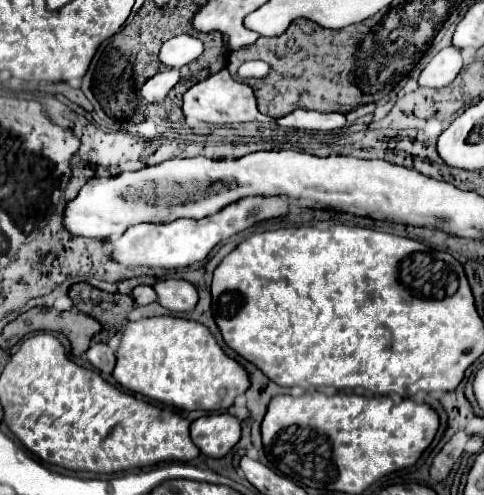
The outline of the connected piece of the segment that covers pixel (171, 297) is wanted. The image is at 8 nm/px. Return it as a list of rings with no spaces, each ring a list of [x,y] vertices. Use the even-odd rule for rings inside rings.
[[[183,279],[159,281],[153,285],[153,289],[159,297],[159,303],[173,313],[187,313],[199,301],[197,287],[189,281],[183,281]]]

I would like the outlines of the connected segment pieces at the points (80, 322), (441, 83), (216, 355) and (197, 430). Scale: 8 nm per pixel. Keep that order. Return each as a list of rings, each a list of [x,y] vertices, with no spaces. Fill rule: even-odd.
[[[33,307],[7,323],[3,329],[3,341],[15,345],[31,331],[61,331],[73,345],[73,355],[79,357],[89,349],[93,335],[101,331],[101,325],[81,311],[57,311],[53,307]]]
[[[449,45],[445,49],[441,49],[431,59],[431,63],[423,69],[423,73],[419,77],[419,85],[433,87],[433,89],[445,87],[445,85],[449,85],[457,77],[461,67],[463,67],[461,49],[457,49],[455,45]]]
[[[149,317],[141,321],[131,321],[125,327],[121,347],[117,349],[117,365],[113,369],[113,377],[129,391],[141,393],[153,401],[159,401],[163,405],[171,405],[185,411],[217,411],[217,409],[229,409],[233,405],[233,399],[243,395],[251,381],[249,373],[241,363],[231,359],[217,343],[217,339],[211,335],[211,331],[189,319],[181,317]]]
[[[229,413],[203,415],[191,423],[193,443],[209,457],[225,457],[239,441],[239,419]]]

